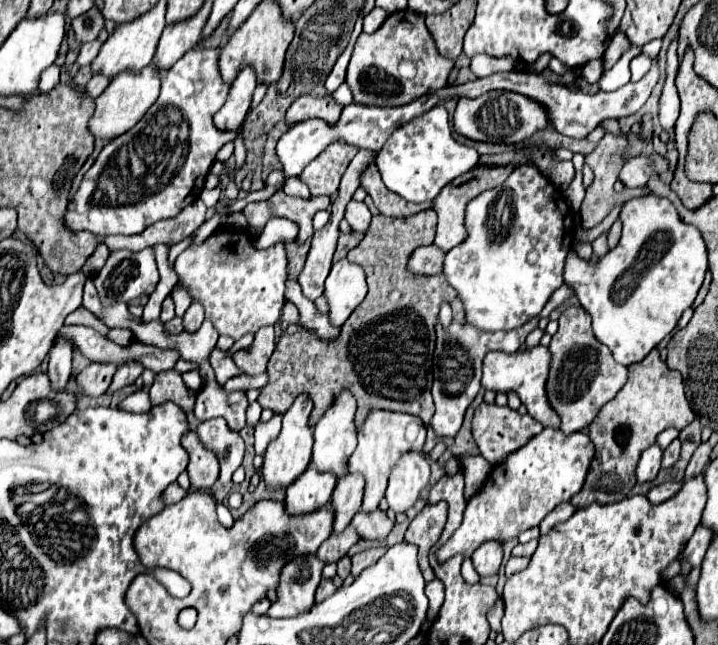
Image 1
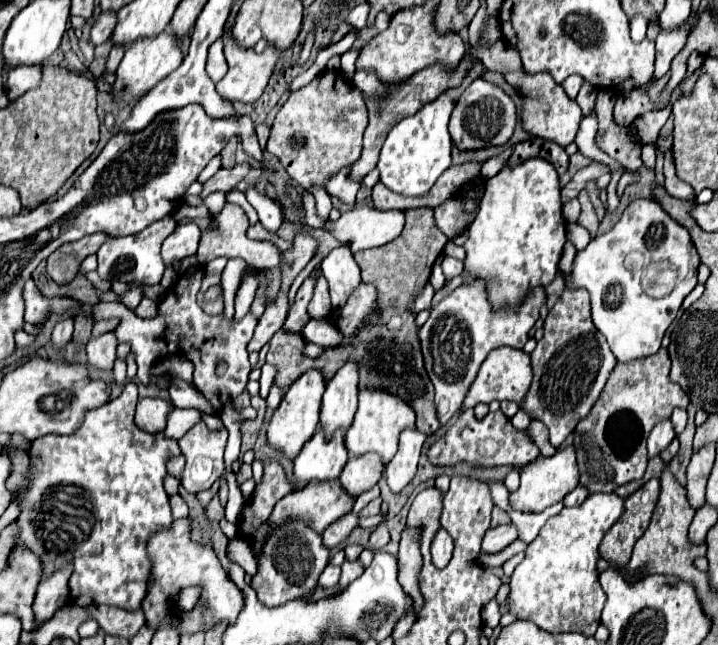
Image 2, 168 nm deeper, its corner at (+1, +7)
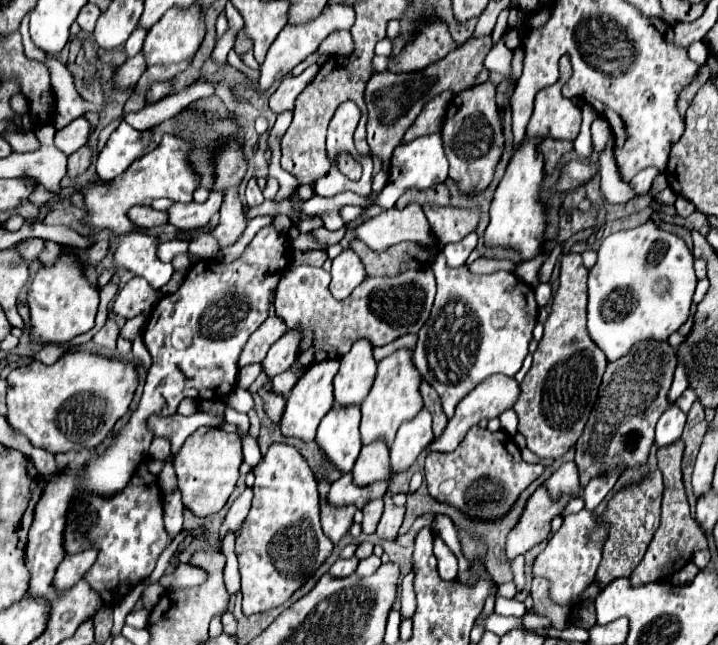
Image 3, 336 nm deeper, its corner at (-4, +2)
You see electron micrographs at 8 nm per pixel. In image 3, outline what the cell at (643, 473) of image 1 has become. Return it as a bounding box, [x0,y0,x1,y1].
[656,405,686,447]

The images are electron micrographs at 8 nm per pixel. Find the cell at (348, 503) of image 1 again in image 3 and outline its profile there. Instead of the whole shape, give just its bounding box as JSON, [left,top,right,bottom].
[352,441,390,485]

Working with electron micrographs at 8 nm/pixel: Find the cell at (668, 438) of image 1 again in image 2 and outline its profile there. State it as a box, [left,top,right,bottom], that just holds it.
[671,408,687,434]

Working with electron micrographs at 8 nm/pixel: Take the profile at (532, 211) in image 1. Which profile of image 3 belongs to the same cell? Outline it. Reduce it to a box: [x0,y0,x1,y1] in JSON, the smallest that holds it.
[486,137,544,259]

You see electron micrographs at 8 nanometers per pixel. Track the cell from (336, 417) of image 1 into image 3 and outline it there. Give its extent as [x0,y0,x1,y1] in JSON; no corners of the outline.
[334,339,376,405]

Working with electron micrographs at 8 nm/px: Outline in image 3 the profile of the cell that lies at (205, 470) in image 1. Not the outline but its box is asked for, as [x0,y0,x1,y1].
[174,427,242,517]

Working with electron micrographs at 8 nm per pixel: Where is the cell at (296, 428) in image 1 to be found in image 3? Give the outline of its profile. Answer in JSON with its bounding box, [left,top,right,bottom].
[280,359,338,441]

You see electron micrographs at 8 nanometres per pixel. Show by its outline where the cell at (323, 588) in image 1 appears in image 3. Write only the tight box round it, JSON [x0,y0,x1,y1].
[330,557,360,577]

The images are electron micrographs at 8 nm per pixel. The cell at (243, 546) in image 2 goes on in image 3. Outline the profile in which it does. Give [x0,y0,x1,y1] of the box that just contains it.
[159,563,206,588]

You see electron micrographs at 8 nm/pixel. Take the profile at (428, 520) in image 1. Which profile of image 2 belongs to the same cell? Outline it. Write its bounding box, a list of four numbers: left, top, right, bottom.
[399,528,424,616]

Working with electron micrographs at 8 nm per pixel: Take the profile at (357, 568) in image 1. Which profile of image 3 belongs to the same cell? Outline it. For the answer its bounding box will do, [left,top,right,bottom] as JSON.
[376,495,406,541]

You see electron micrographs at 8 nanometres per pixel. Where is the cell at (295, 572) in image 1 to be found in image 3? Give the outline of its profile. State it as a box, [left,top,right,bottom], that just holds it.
[236,443,334,615]

